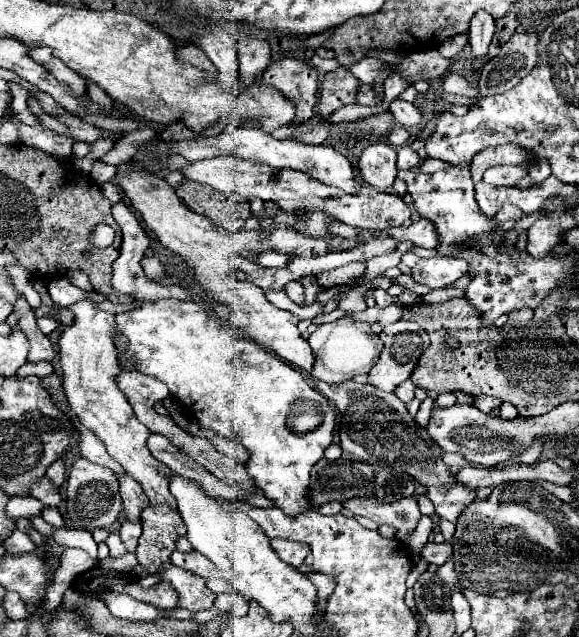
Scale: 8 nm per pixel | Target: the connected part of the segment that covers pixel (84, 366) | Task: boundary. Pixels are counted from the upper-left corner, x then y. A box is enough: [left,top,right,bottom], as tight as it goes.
[59,298,175,508]

